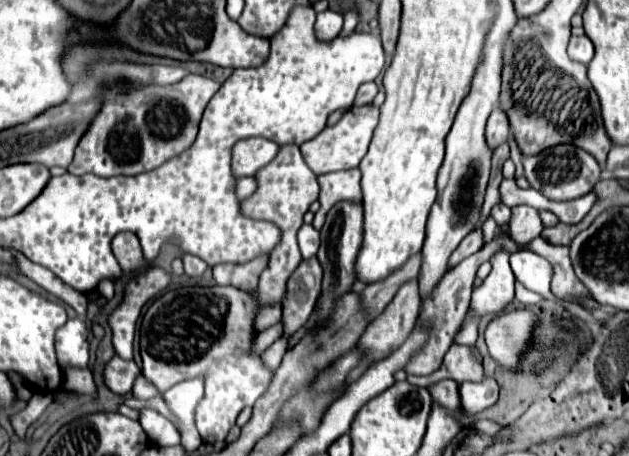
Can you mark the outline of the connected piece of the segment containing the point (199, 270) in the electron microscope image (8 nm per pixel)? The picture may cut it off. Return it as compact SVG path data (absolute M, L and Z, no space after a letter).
M189 253L183 255L181 259L183 259L183 265L185 265L185 273L189 277L201 277L207 271L207 267L209 267L203 259L199 259L195 255L189 255Z

